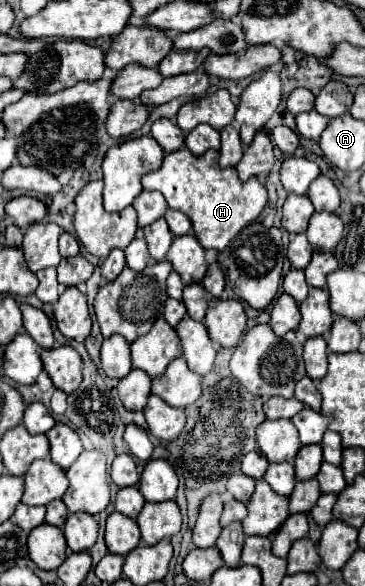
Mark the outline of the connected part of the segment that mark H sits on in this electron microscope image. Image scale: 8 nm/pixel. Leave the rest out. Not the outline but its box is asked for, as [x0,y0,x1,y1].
[143,148,269,250]

